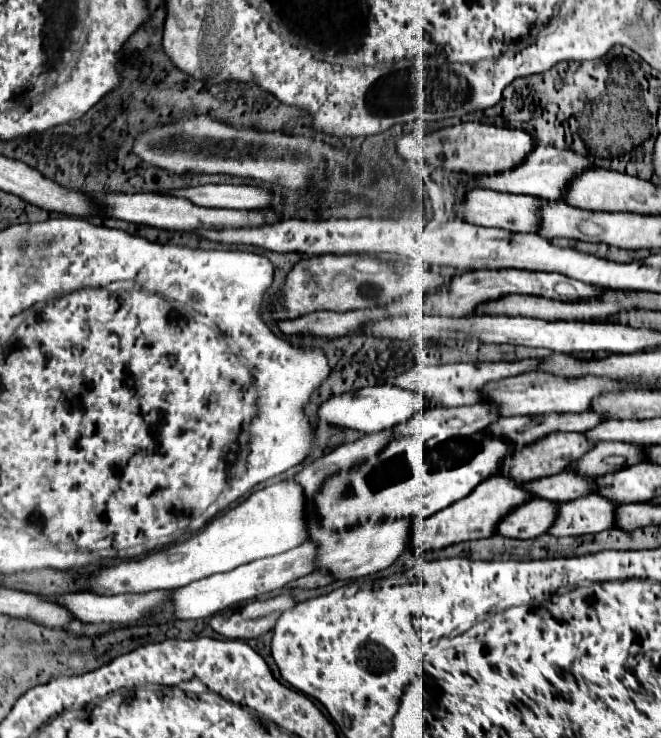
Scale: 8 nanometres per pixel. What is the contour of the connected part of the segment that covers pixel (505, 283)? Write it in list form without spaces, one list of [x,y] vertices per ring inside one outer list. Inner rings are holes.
[[[502,269],[502,271],[468,271],[462,275],[456,275],[452,283],[448,285],[448,291],[438,291],[430,297],[426,297],[426,313],[430,315],[468,315],[474,311],[478,303],[500,299],[510,293],[518,295],[538,295],[544,299],[556,299],[556,301],[580,301],[580,299],[594,299],[602,295],[606,287],[600,285],[588,285],[578,279],[570,279],[560,273],[538,273],[538,271],[518,271],[518,269]]]

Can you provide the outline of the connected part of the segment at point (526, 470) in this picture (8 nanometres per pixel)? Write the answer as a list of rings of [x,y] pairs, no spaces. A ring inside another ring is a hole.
[[[550,433],[548,437],[544,437],[536,443],[516,449],[508,459],[504,459],[502,461],[502,475],[510,477],[510,479],[518,479],[518,483],[556,475],[556,473],[562,473],[566,467],[570,467],[570,463],[574,463],[574,459],[578,459],[586,451],[590,451],[592,445],[594,443],[590,443],[582,433]]]

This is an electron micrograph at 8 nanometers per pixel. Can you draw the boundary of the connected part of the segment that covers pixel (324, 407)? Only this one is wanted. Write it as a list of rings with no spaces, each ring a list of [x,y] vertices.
[[[374,385],[374,387],[362,387],[350,393],[342,393],[336,397],[330,397],[318,407],[318,417],[320,421],[332,425],[332,427],[342,427],[342,429],[354,429],[362,431],[366,435],[390,429],[398,423],[404,423],[412,419],[420,409],[424,407],[422,399],[418,395],[410,395],[410,391],[398,391],[398,387],[386,387],[386,385]]]

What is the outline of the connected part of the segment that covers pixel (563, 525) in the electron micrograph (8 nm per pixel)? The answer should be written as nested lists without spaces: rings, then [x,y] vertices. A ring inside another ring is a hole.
[[[590,493],[586,497],[578,497],[574,501],[558,503],[556,521],[548,529],[554,537],[578,537],[588,533],[600,533],[614,525],[616,505],[610,501]]]

